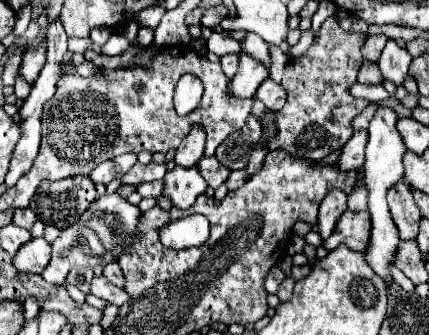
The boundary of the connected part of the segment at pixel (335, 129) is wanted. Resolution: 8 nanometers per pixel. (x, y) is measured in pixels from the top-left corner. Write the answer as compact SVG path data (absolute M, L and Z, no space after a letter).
M334 17L326 19L320 29L320 37L300 59L288 61L284 69L284 89L288 93L286 105L278 111L276 117L276 137L270 139L268 147L284 149L294 157L318 161L330 155L336 149L342 149L352 137L352 119L362 113L370 101L354 99L348 93L348 87L356 83L358 69L362 65L362 45L366 35L346 33L338 27Z

